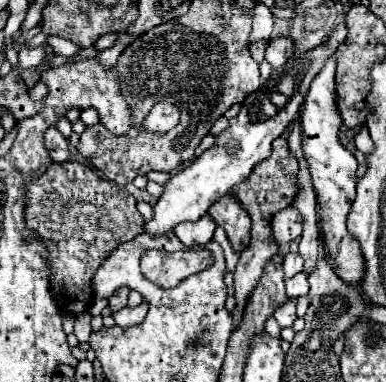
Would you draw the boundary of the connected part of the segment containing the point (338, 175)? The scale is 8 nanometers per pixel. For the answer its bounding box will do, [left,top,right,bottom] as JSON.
[300,60,362,294]

